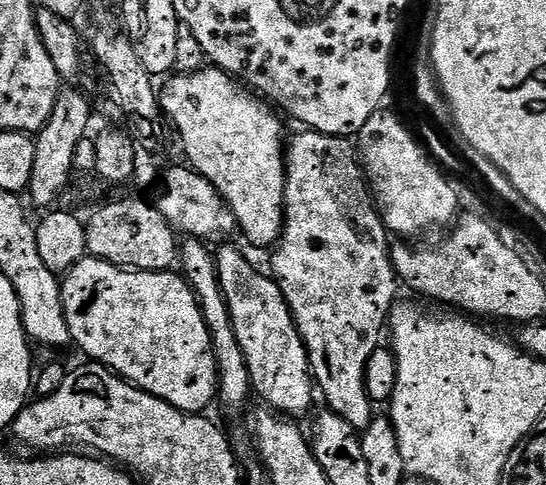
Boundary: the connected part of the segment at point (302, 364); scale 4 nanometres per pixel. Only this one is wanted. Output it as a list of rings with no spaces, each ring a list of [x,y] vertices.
[[[221,246],[216,249],[215,259],[217,261],[217,273],[219,274],[219,282],[221,283],[221,289],[223,290],[223,298],[227,298],[227,306],[231,310],[231,326],[235,326],[235,338],[239,338],[239,346],[243,346],[243,358],[247,362],[247,370],[249,371],[249,382],[253,386],[253,390],[258,400],[262,405],[268,406],[272,411],[286,417],[286,418],[298,418],[309,407],[313,404],[313,392],[315,396],[315,381],[313,379],[313,374],[309,366],[309,355],[305,349],[305,343],[301,341],[301,335],[297,329],[297,324],[293,321],[293,315],[291,310],[287,306],[287,302],[283,298],[281,293],[281,288],[277,285],[276,280],[273,279],[272,275],[266,274],[265,276],[261,272],[257,272],[257,268],[240,252],[237,248],[225,248],[229,246]]]

